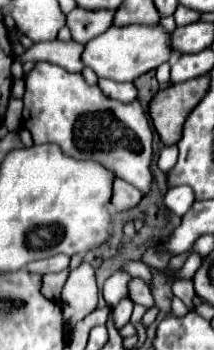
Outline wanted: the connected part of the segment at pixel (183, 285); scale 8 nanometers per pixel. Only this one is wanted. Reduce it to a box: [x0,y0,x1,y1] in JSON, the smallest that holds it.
[172,279,194,311]

